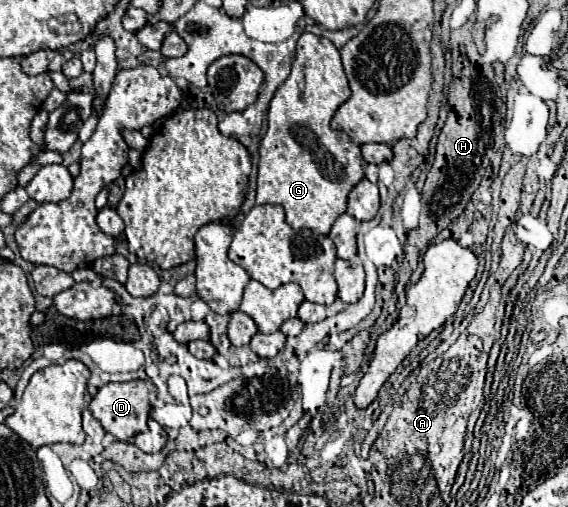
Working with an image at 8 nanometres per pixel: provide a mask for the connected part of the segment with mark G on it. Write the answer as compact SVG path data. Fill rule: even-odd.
M302 33L296 47L296 57L292 63L290 77L276 89L270 109L268 109L268 131L264 139L260 141L258 153L258 189L256 189L256 203L272 203L282 205L286 209L286 219L292 229L310 229L318 235L328 235L334 221L346 211L346 199L354 185L358 185L364 179L364 165L360 147L350 141L350 137L344 131L334 131L330 127L332 115L336 109L350 97L350 87L346 73L342 69L340 53L332 45L332 41Z

